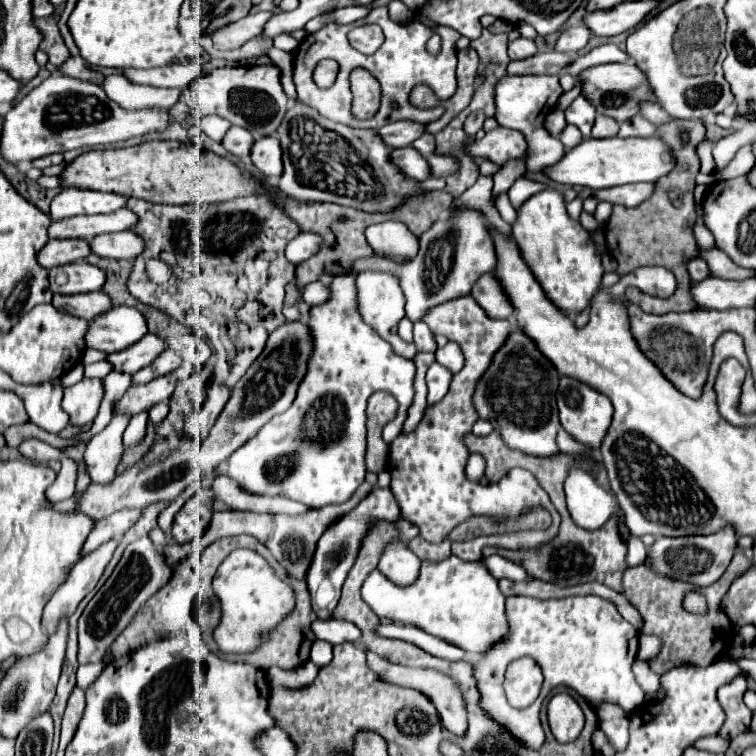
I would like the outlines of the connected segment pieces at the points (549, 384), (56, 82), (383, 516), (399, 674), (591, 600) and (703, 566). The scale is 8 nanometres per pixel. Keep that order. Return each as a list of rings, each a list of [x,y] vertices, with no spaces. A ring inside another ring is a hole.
[[[515,328],[507,344],[495,354],[491,368],[483,374],[475,392],[475,408],[483,420],[489,420],[501,432],[509,448],[517,448],[535,456],[557,456],[557,432],[561,428],[557,416],[555,390],[559,374],[551,362],[535,348],[535,344]]]
[[[57,72],[31,90],[11,112],[7,112],[1,136],[1,154],[5,160],[19,164],[23,160],[35,160],[55,152],[67,152],[75,148],[91,148],[99,144],[121,142],[131,136],[143,136],[147,132],[163,130],[169,124],[167,110],[141,110],[125,112],[107,98],[101,86],[85,84],[83,80],[67,80]]]
[[[375,486],[351,512],[347,512],[345,516],[335,520],[319,538],[317,550],[315,550],[309,570],[307,570],[307,586],[309,586],[311,598],[313,598],[313,610],[317,612],[317,616],[321,620],[331,618],[331,612],[335,610],[339,596],[341,596],[341,586],[359,554],[361,540],[367,536],[367,532],[373,528],[373,524],[379,520],[397,524],[401,520],[401,510],[399,510],[399,504],[397,504],[391,488]]]
[[[367,652],[367,664],[373,672],[379,672],[379,676],[383,676],[383,680],[387,682],[393,682],[393,684],[399,684],[399,686],[407,686],[407,688],[415,688],[415,690],[421,690],[425,692],[427,696],[433,698],[433,704],[437,706],[437,710],[441,712],[441,720],[443,720],[443,726],[453,732],[453,734],[465,734],[467,730],[467,710],[465,710],[465,700],[463,700],[463,694],[461,694],[461,688],[457,686],[457,682],[453,678],[449,678],[447,674],[443,672],[437,672],[437,670],[431,670],[431,668],[407,668],[407,666],[397,666],[397,664],[391,664],[389,660],[385,660],[383,656],[379,654],[373,654],[373,652]]]
[[[513,596],[507,598],[507,616],[511,620],[511,636],[495,644],[491,652],[485,652],[485,656],[475,664],[475,678],[483,710],[529,748],[537,750],[545,740],[543,726],[537,724],[537,714],[541,712],[541,704],[551,692],[551,686],[569,686],[585,700],[591,700],[591,706],[599,706],[599,702],[609,700],[611,704],[619,704],[631,712],[645,702],[645,692],[631,672],[639,650],[639,634],[611,602],[595,596],[571,596],[543,602]],[[523,656],[539,662],[545,682],[539,700],[525,710],[517,710],[511,708],[505,698],[503,680],[507,666]]]
[[[727,524],[719,532],[707,534],[707,536],[659,538],[651,546],[651,556],[653,556],[653,564],[655,564],[657,572],[661,572],[665,576],[671,574],[673,580],[695,584],[697,588],[707,588],[723,576],[723,572],[727,570],[727,566],[735,554],[735,548],[737,548],[737,534],[735,534],[735,528],[731,524]],[[669,562],[671,562],[671,570],[669,570]]]

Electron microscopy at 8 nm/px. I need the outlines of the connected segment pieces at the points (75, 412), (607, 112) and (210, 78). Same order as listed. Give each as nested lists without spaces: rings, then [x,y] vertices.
[[[83,378],[81,382],[65,390],[63,410],[69,412],[73,424],[83,426],[87,422],[93,422],[93,418],[97,416],[103,394],[105,390],[101,378]]]
[[[601,64],[583,70],[577,78],[581,84],[581,94],[597,108],[597,114],[613,120],[629,120],[639,112],[641,100],[655,100],[653,92],[647,88],[647,78],[635,64]]]
[[[239,66],[239,68],[211,68],[209,72],[203,72],[201,76],[197,76],[191,84],[189,84],[189,96],[191,96],[191,106],[197,110],[197,114],[199,116],[203,116],[203,114],[217,114],[217,116],[221,116],[221,118],[225,118],[225,120],[229,120],[231,124],[235,124],[235,126],[241,126],[241,128],[249,128],[249,132],[253,134],[253,138],[255,136],[273,136],[275,132],[277,132],[277,128],[279,128],[279,124],[281,124],[281,120],[283,120],[283,112],[287,112],[287,96],[285,96],[285,92],[283,92],[283,86],[281,86],[281,80],[279,80],[279,76],[281,76],[281,72],[279,72],[279,68],[275,68],[275,66]]]

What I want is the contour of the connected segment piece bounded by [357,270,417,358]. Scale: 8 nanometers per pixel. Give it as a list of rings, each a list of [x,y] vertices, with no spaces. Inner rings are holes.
[[[367,270],[357,276],[357,288],[359,288],[359,312],[367,324],[371,324],[385,340],[391,342],[395,353],[405,356],[405,358],[414,358],[417,354],[413,342],[403,341],[397,334],[391,333],[391,328],[399,324],[399,320],[405,316],[405,296],[399,286],[399,276],[391,272],[375,272]]]

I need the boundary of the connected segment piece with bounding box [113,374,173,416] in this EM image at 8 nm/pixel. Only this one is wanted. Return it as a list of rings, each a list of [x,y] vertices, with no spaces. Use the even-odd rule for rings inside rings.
[[[173,374],[159,376],[147,384],[133,384],[113,406],[113,416],[135,416],[143,410],[151,410],[157,402],[169,402],[173,394]]]

